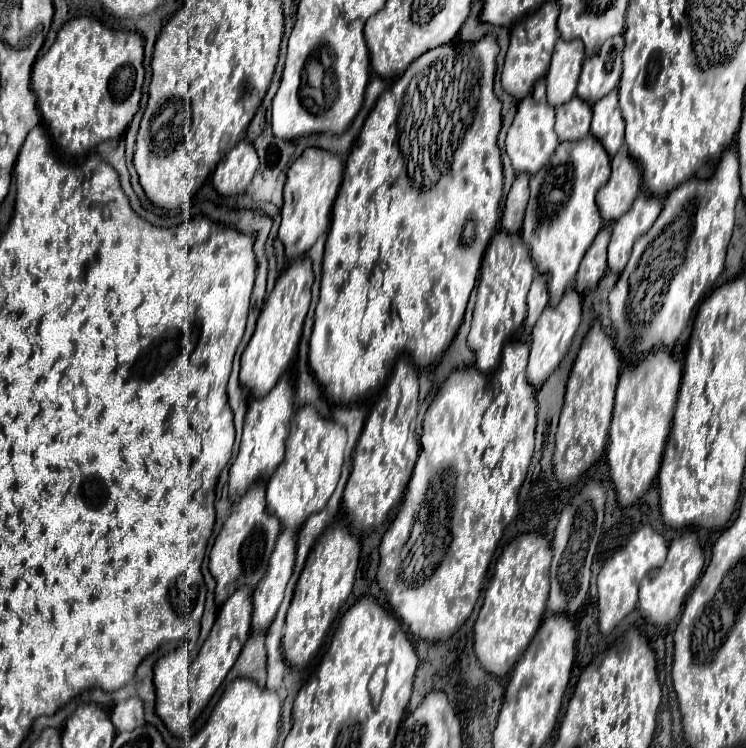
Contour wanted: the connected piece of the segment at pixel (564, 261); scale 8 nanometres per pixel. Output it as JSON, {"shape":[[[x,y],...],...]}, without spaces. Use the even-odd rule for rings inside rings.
{"shape":[[[588,134],[576,144],[560,142],[550,162],[530,176],[530,198],[536,202],[536,210],[526,210],[522,240],[530,248],[538,272],[550,276],[550,304],[558,304],[566,288],[574,284],[580,260],[604,226],[596,206],[596,192],[608,182],[610,172],[608,152],[594,134]]]}

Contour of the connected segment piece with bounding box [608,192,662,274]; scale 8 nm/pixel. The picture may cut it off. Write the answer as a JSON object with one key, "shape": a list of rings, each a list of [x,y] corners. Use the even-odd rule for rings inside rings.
{"shape":[[[640,192],[640,200],[612,226],[612,238],[608,248],[608,270],[620,274],[626,268],[626,262],[632,252],[632,244],[644,236],[658,214],[662,212],[662,200],[652,200],[648,192]]]}

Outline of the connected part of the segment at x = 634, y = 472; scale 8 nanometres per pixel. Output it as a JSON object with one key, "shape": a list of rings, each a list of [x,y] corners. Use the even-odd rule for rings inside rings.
{"shape":[[[668,350],[652,352],[648,360],[640,360],[636,368],[626,366],[620,374],[606,458],[616,486],[618,502],[622,506],[630,506],[640,500],[640,496],[648,492],[658,476],[666,438],[672,426],[680,380],[682,362],[676,360]]]}

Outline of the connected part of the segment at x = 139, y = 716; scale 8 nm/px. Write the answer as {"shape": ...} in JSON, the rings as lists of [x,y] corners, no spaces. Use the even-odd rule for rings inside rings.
{"shape":[[[130,698],[130,700],[118,702],[110,710],[110,720],[112,720],[116,732],[132,732],[138,726],[144,726],[146,720],[144,720],[142,702],[138,698]]]}

